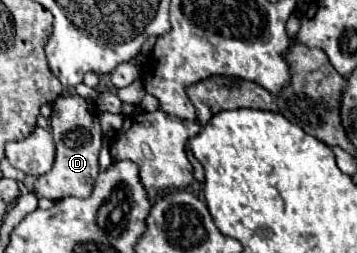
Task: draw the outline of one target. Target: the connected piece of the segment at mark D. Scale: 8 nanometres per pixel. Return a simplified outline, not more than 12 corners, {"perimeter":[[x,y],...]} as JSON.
{"perimeter":[[53,100],[53,168],[35,196],[89,198],[101,126],[93,102]]}

